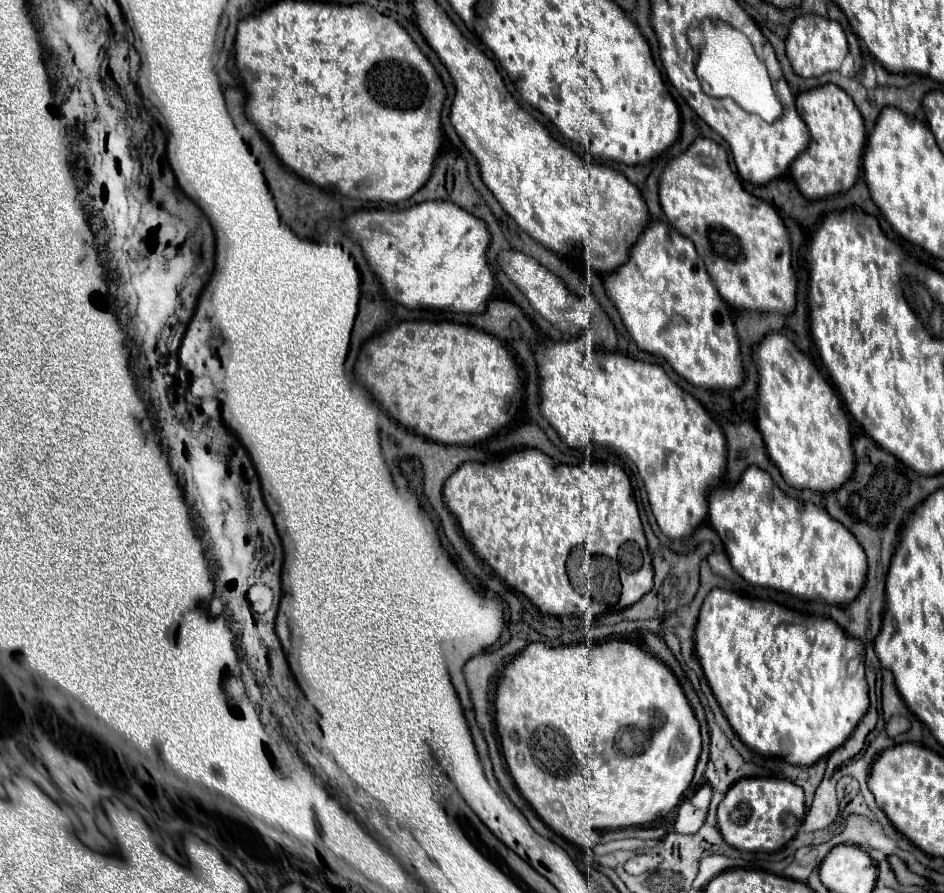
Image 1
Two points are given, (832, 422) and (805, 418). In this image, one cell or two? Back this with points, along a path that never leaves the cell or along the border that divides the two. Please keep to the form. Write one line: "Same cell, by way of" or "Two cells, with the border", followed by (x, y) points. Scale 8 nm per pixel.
Same cell, by way of (830, 425), (824, 429), (815, 413), (809, 406)

